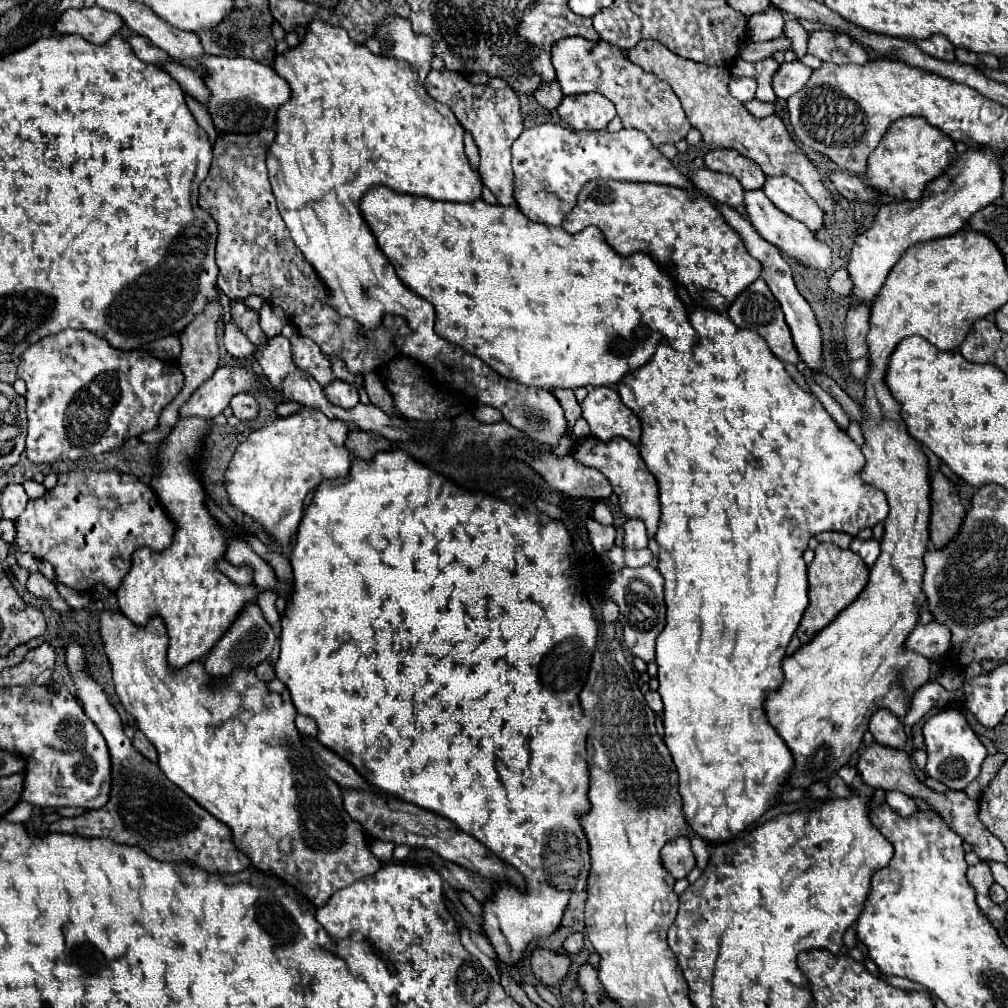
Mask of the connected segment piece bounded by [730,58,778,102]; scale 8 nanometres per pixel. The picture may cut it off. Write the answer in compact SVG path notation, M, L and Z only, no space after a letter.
M766 58L760 62L744 62L744 60L736 60L730 68L730 72L734 76L748 76L754 78L758 84L756 90L756 98L760 102L774 102L774 90L772 90L772 76L778 70L778 62L774 58Z

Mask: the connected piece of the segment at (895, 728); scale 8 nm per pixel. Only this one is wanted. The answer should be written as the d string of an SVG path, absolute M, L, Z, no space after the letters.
M880 708L870 718L870 732L874 740L888 748L904 748L906 734L900 720L886 708Z

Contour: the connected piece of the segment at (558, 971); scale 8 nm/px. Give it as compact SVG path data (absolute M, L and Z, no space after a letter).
M536 948L530 954L530 968L534 972L534 976L546 984L546 986L558 986L568 968L570 968L570 960L566 954L558 954L552 950L544 950L544 948Z

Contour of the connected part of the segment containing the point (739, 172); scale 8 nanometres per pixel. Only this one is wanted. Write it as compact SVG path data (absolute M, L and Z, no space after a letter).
M716 148L706 152L706 166L714 172L726 172L738 178L744 190L758 190L766 182L766 174L760 170L758 164L740 156L736 150Z

